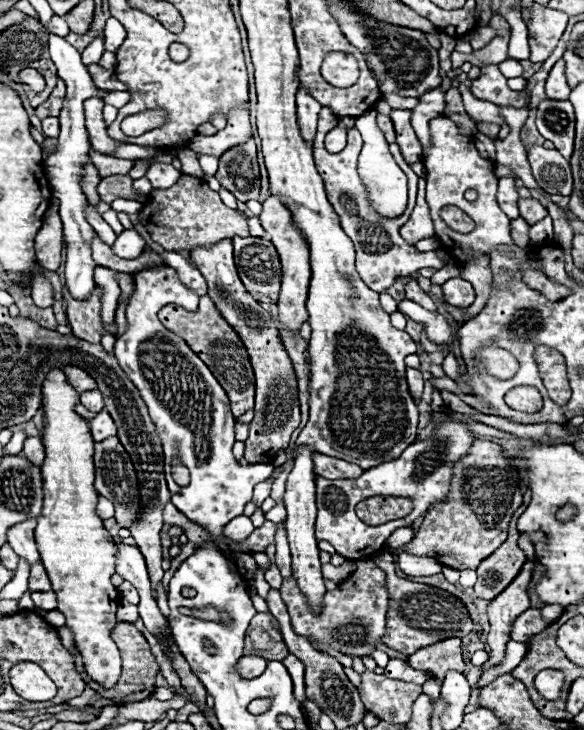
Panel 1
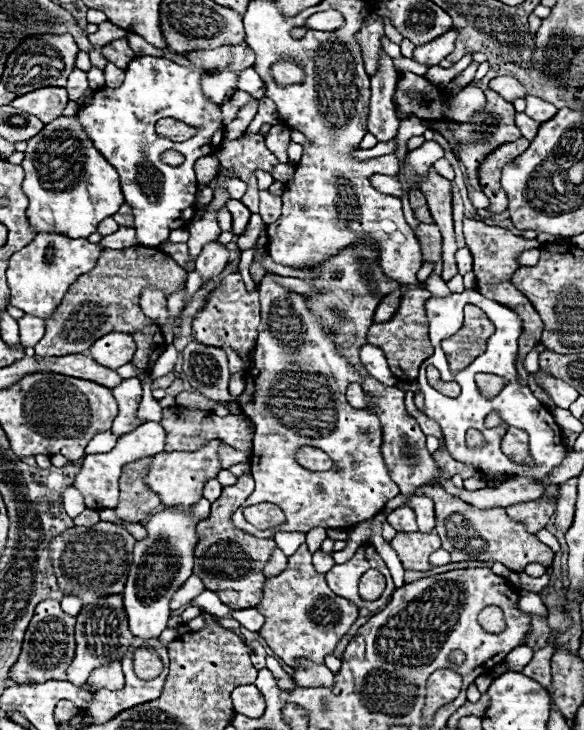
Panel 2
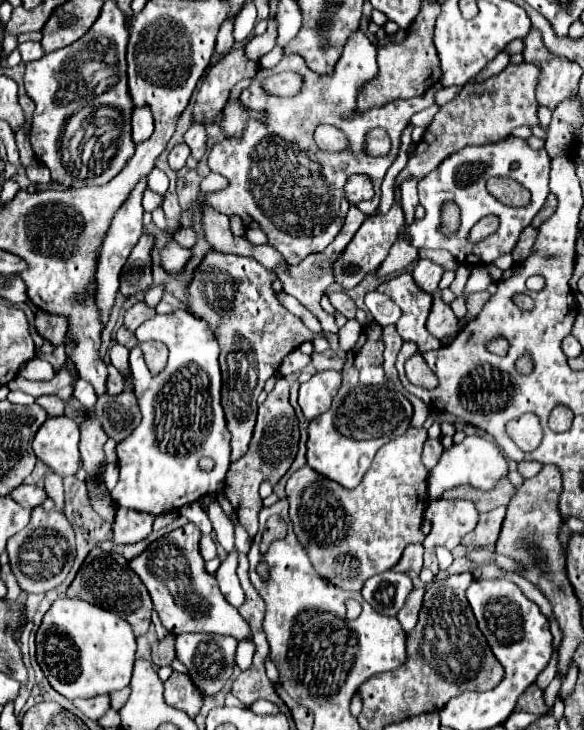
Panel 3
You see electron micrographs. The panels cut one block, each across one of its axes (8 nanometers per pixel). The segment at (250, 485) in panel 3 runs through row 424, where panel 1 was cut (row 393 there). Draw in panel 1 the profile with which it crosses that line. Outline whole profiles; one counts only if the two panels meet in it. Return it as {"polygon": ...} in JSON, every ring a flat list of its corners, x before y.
{"polygon":[[222,240,210,248,194,248,190,252,190,258,206,278,208,296,214,300,220,316,224,316,224,320,238,332,238,336,242,336,256,376,256,406,254,418,248,424,250,434,244,442,244,458,250,464,270,464,276,458,276,452,290,444,290,436,300,424,296,374,292,360,280,340,280,328,276,332,276,322,270,312,260,308,260,304,250,296,250,292,246,292,242,280,238,278,230,240]]}

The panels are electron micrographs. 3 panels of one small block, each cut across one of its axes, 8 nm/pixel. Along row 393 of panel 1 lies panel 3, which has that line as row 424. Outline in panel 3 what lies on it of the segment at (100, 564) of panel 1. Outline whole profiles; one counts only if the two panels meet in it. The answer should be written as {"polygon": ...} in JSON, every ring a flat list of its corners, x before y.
{"polygon":[[66,416,48,418,34,438,34,454,58,476,66,478,80,470,82,460,78,452,80,430,78,424]]}

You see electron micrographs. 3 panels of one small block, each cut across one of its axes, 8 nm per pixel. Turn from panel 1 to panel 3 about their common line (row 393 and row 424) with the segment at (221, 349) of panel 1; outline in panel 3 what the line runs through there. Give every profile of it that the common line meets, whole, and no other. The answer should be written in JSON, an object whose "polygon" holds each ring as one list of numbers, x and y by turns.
{"polygon":[[212,250,202,258,184,290,192,312,210,324,210,330,222,350,222,408,226,414,228,432,232,436,232,462,248,450,256,424,256,400,264,388,264,382,278,372,278,366,286,354,316,336,302,324,300,318,290,314,278,302,278,296,272,290,274,280,276,274,262,268,254,258,220,254]]}

